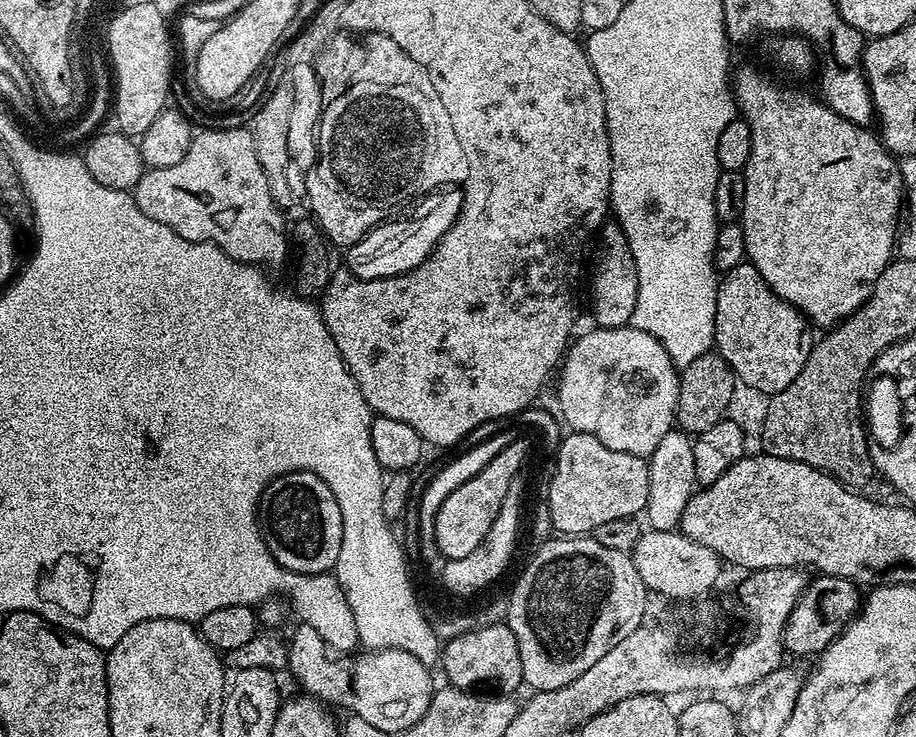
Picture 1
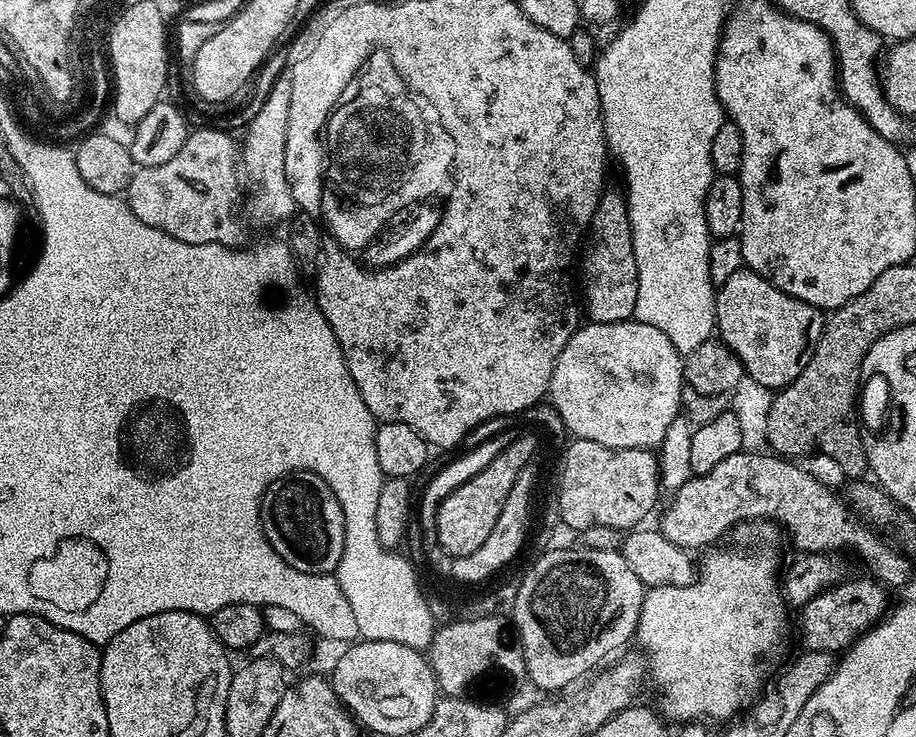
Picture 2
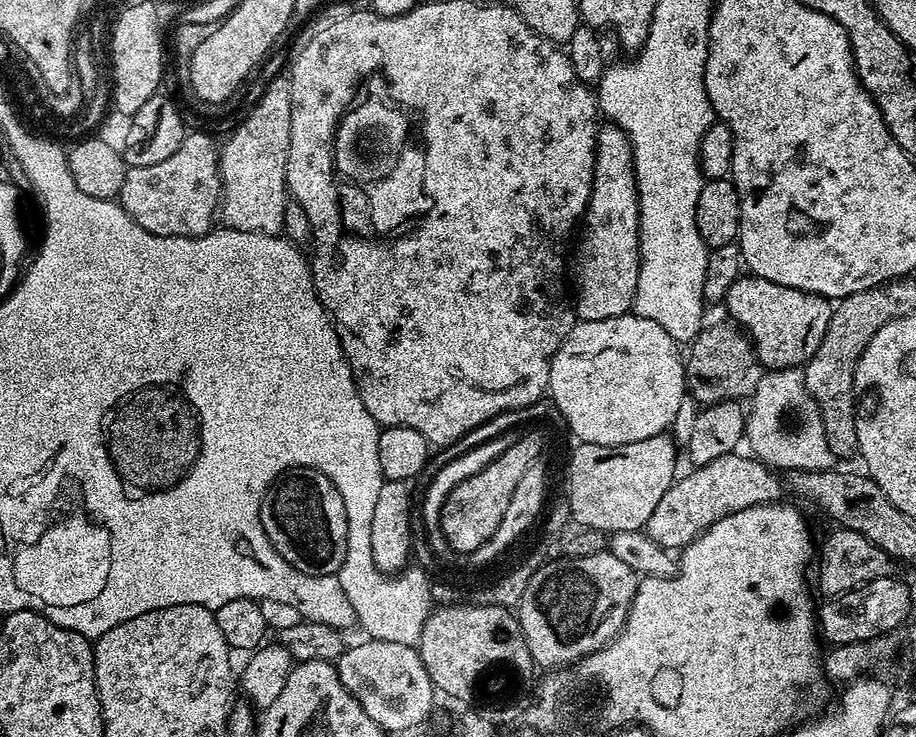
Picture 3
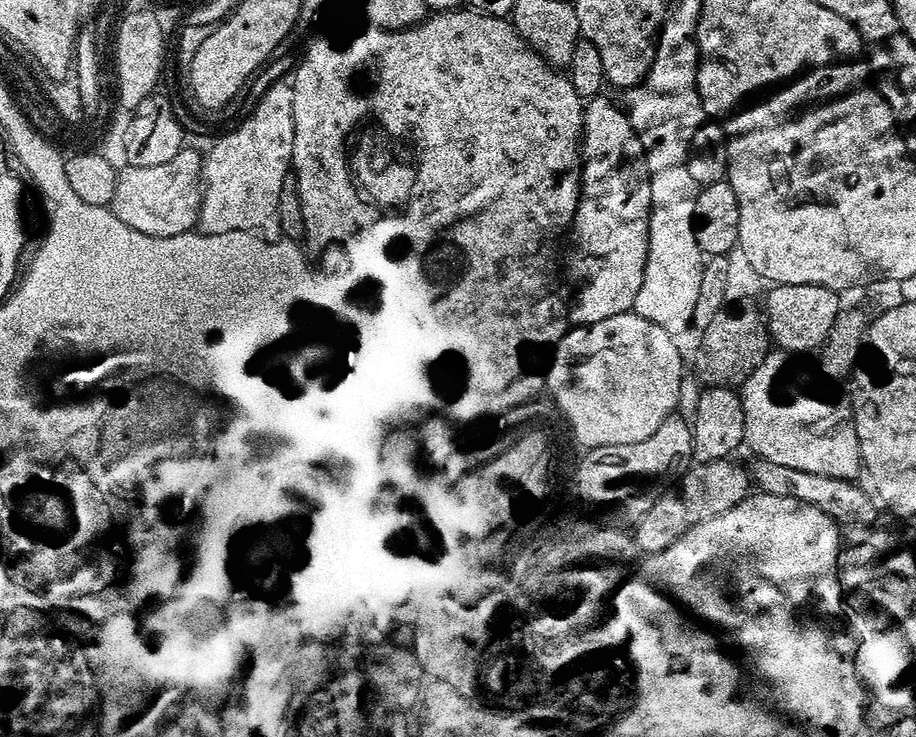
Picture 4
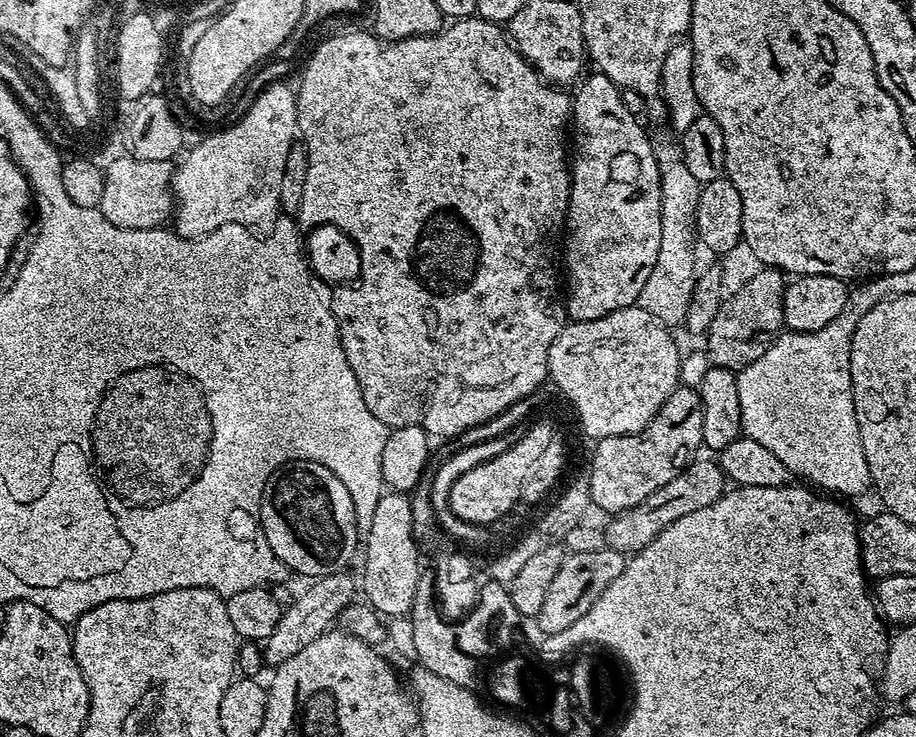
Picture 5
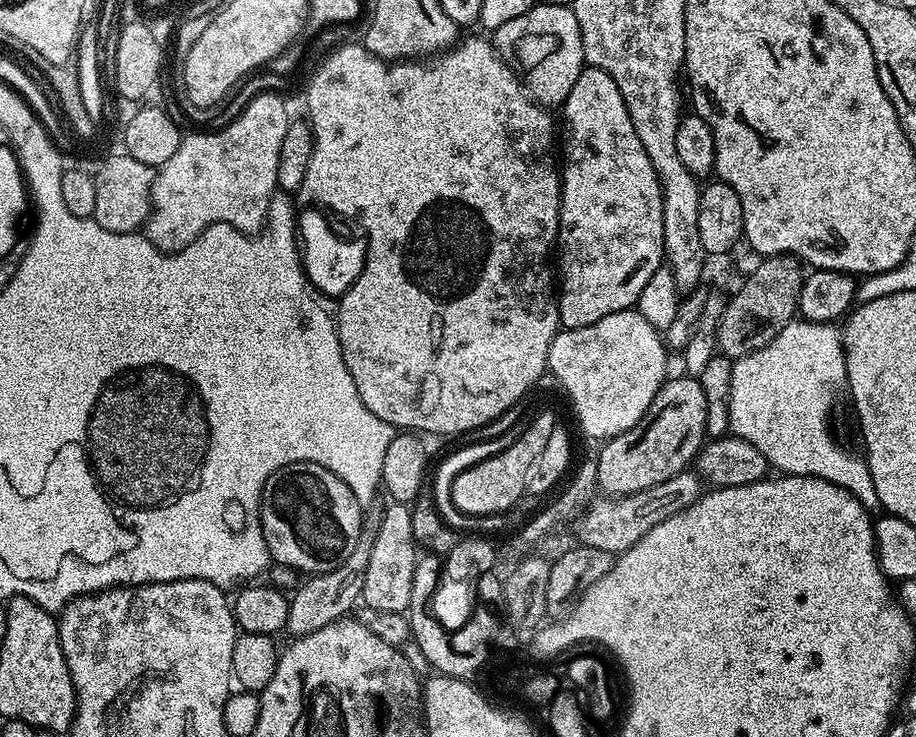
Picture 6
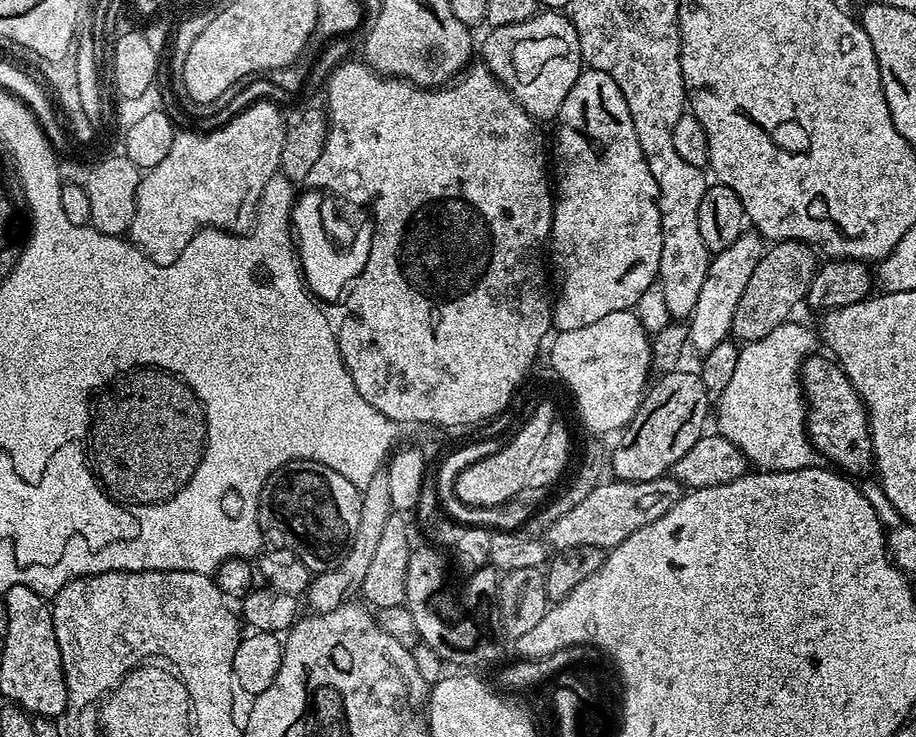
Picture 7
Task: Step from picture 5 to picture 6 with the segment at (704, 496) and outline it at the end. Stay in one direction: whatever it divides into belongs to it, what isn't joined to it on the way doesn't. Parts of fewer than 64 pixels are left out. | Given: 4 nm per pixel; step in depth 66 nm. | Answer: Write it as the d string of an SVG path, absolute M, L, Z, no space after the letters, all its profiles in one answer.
M685 470L658 486L650 486L650 490L642 490L629 496L596 498L575 521L574 535L581 545L594 546L594 550L606 550L613 554L630 550L630 546L650 534L650 530L658 526L658 522L666 522L666 518L686 510L686 506L694 503L702 495L700 484L702 485L701 477L695 471Z

